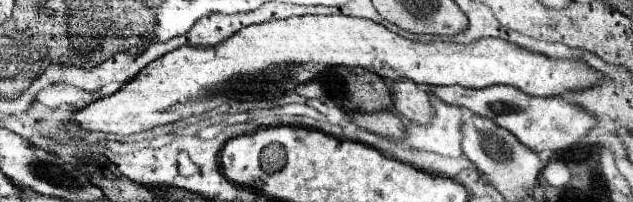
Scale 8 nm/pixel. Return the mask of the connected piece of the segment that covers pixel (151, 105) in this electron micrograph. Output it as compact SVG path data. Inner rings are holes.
M297 16L247 26L211 48L177 48L153 60L115 94L95 100L79 110L73 116L73 122L85 130L129 136L197 116L225 104L227 98L247 102L275 98L295 90L299 84L319 78L323 66L361 66L385 80L409 78L415 84L431 86L459 84L465 88L485 88L493 84L509 84L535 96L559 96L605 82L603 74L591 70L583 60L549 58L503 38L481 38L471 44L441 40L417 42L367 18Z

